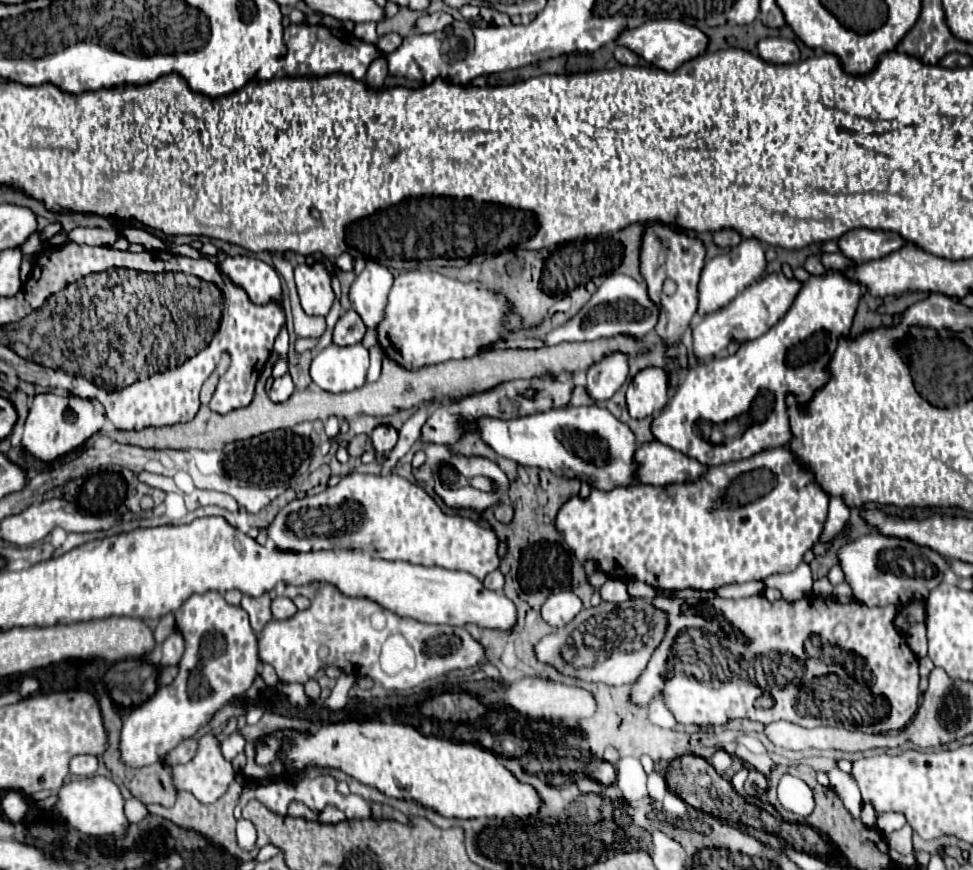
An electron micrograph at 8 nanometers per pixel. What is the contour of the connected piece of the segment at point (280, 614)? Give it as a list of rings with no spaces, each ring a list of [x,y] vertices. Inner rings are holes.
[[[278,596],[276,600],[272,600],[272,614],[276,616],[276,620],[288,620],[298,612],[296,604],[290,598]]]

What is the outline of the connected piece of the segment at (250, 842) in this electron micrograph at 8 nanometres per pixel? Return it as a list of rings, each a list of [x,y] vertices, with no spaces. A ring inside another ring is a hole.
[[[238,820],[238,828],[236,828],[236,834],[238,834],[238,842],[242,848],[246,850],[252,850],[254,848],[254,842],[256,842],[256,830],[254,830],[254,824],[248,822],[248,820]]]

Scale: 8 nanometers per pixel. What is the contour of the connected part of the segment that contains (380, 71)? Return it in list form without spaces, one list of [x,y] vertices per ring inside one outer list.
[[[380,54],[368,68],[368,74],[366,74],[366,84],[370,88],[382,88],[384,84],[384,78],[388,74],[388,62],[386,62],[386,54]]]

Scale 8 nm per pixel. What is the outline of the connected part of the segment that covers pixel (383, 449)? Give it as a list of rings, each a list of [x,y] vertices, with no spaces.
[[[380,424],[372,432],[372,444],[380,456],[388,454],[396,446],[396,440],[398,440],[398,430],[388,424]]]

